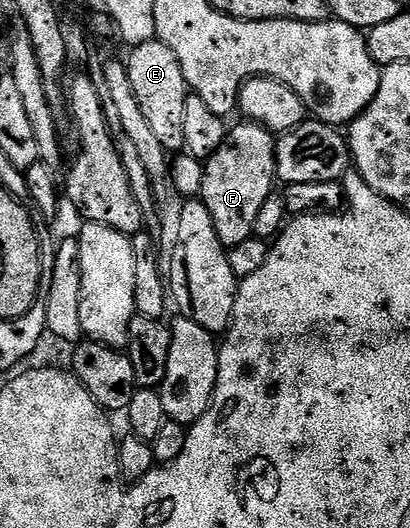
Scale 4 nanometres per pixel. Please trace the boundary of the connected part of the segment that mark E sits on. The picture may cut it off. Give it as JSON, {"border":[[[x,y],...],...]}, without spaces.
{"border":[[[156,37],[149,39],[147,43],[131,46],[129,51],[130,56],[125,56],[124,59],[128,69],[128,81],[132,81],[132,93],[136,93],[136,101],[140,101],[140,110],[144,112],[144,118],[148,120],[148,125],[167,153],[181,152],[184,148],[184,105],[192,92],[186,83],[184,69],[180,69],[180,61],[176,61],[176,53]]]}

